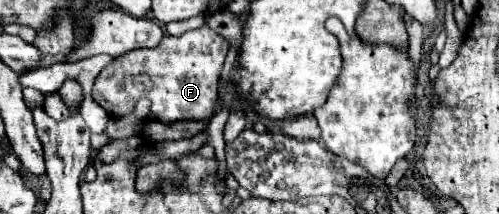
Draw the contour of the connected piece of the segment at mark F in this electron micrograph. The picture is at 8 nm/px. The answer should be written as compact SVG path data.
M206 24L202 28L190 30L182 36L164 36L162 42L156 48L150 50L134 50L126 52L118 58L114 58L96 78L94 88L92 88L92 98L112 116L126 116L134 110L134 104L138 96L148 96L152 100L152 116L158 116L160 112L160 122L172 124L180 118L194 118L194 120L204 120L212 114L214 104L216 104L216 88L218 88L218 78L224 66L224 58L228 52L228 42L216 34L212 28Z

